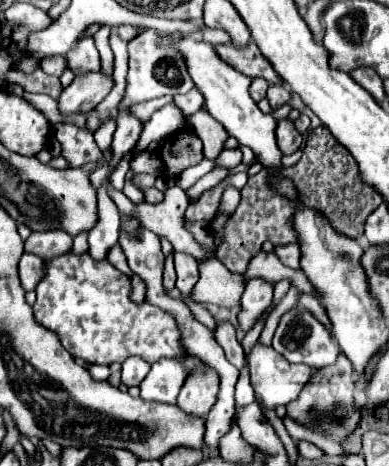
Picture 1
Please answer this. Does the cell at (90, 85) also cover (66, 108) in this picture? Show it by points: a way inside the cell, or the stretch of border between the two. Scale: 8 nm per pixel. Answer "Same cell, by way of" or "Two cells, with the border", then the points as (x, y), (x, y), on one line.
Same cell, by way of (79, 97)

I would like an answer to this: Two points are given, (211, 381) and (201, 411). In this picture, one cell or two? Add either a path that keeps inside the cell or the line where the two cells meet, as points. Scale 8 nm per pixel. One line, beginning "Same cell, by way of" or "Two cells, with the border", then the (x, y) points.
Same cell, by way of (205, 396)

